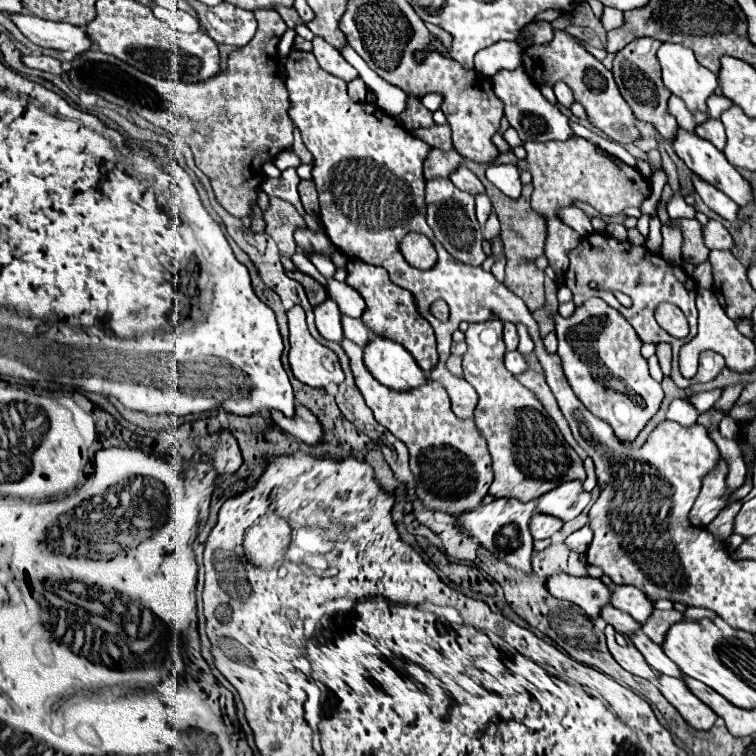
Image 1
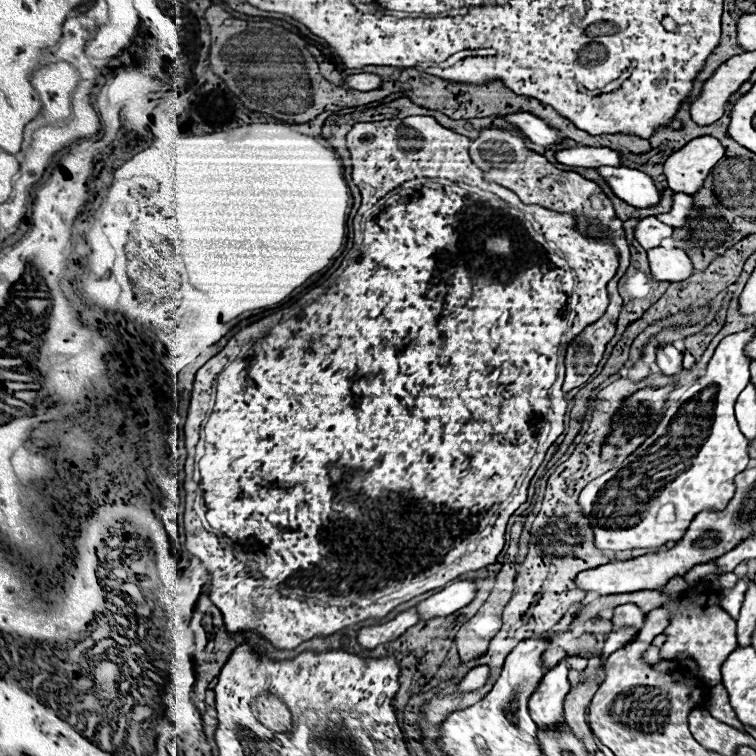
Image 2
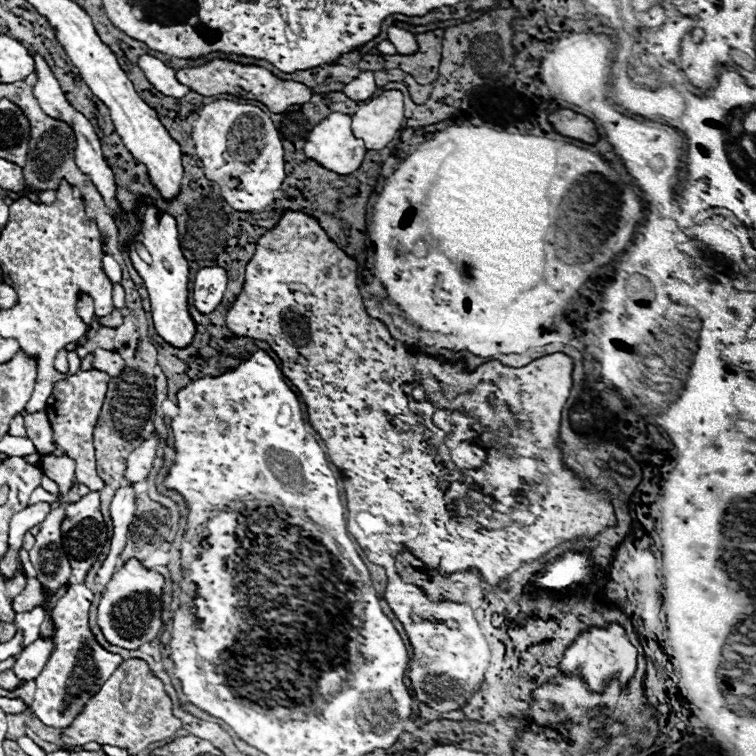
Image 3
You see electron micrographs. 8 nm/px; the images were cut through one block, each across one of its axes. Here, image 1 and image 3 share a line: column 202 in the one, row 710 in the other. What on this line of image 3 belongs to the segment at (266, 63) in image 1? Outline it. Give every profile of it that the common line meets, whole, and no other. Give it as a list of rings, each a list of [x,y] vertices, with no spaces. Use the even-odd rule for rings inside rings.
[[[140,658],[124,660],[118,670],[106,680],[102,690],[86,702],[78,718],[62,730],[62,742],[72,746],[84,746],[88,742],[110,744],[128,748],[130,754],[142,752],[148,744],[166,740],[182,730],[182,720],[172,714],[172,700],[164,690],[160,678],[154,676],[150,666]]]

